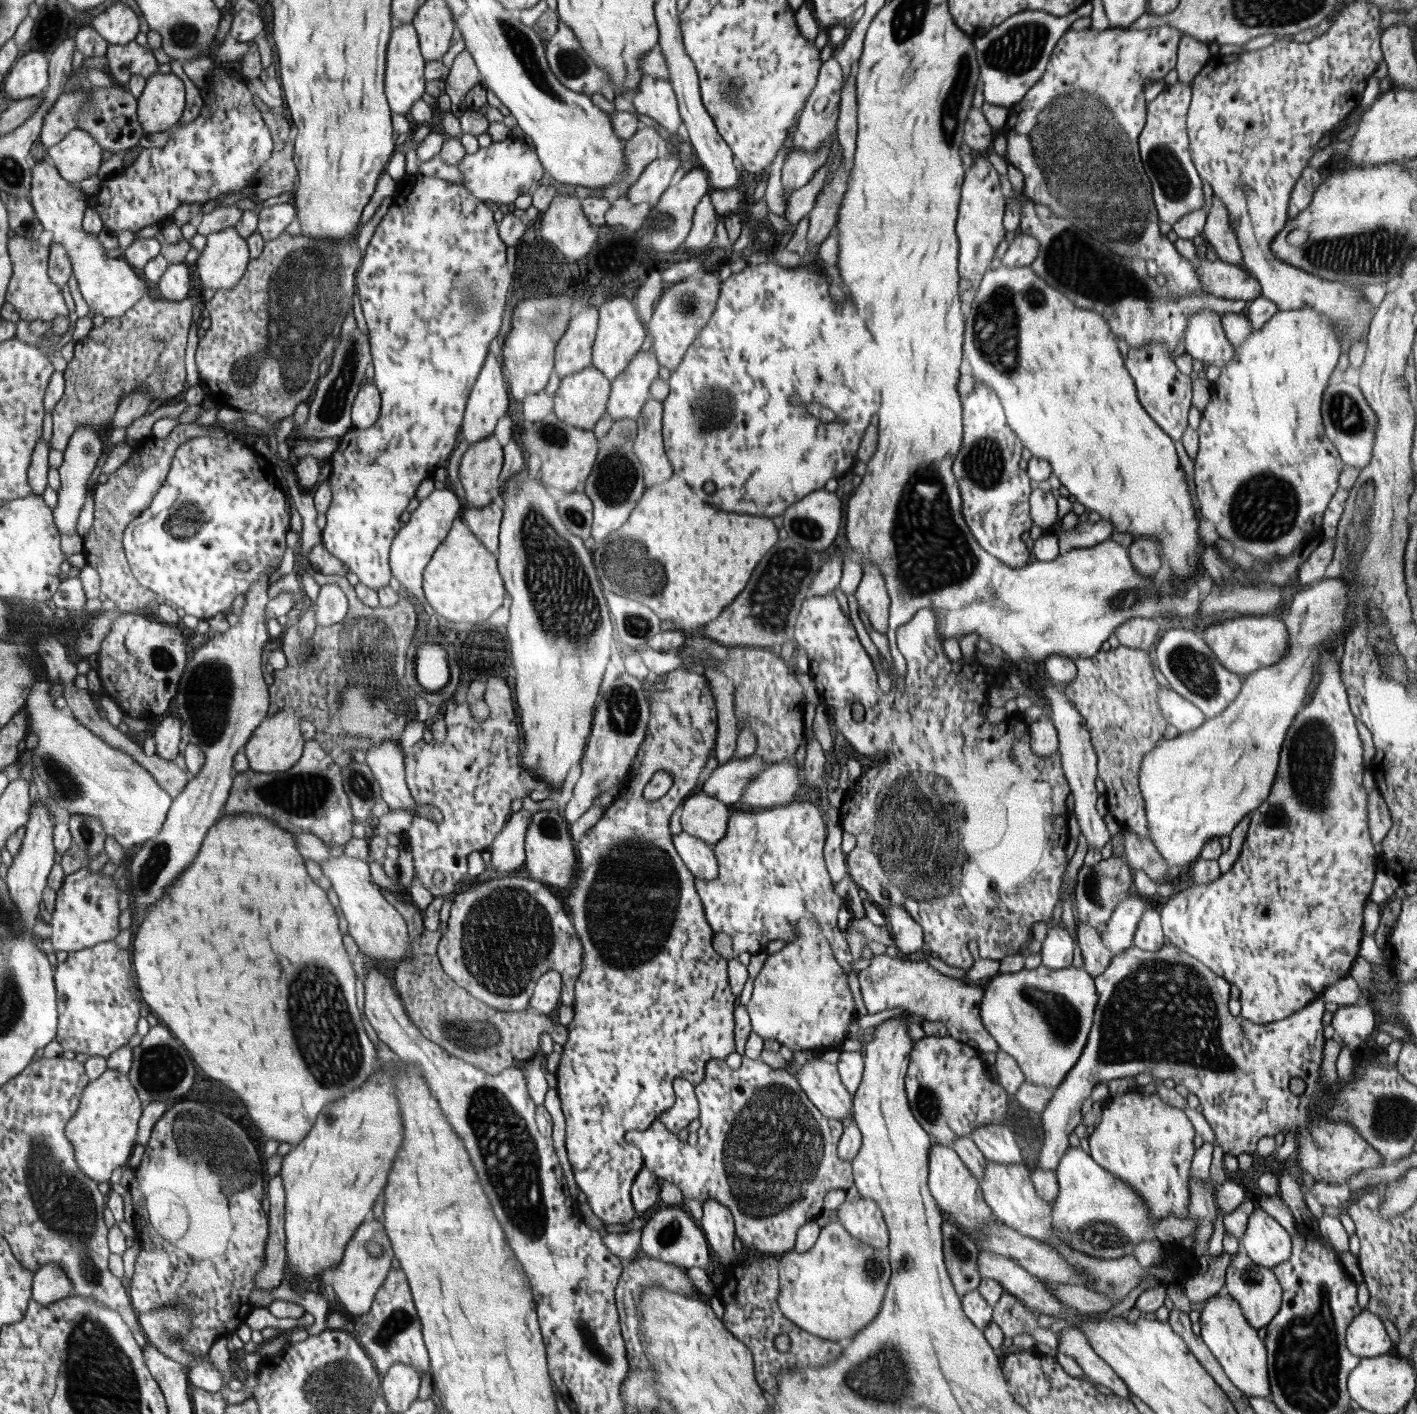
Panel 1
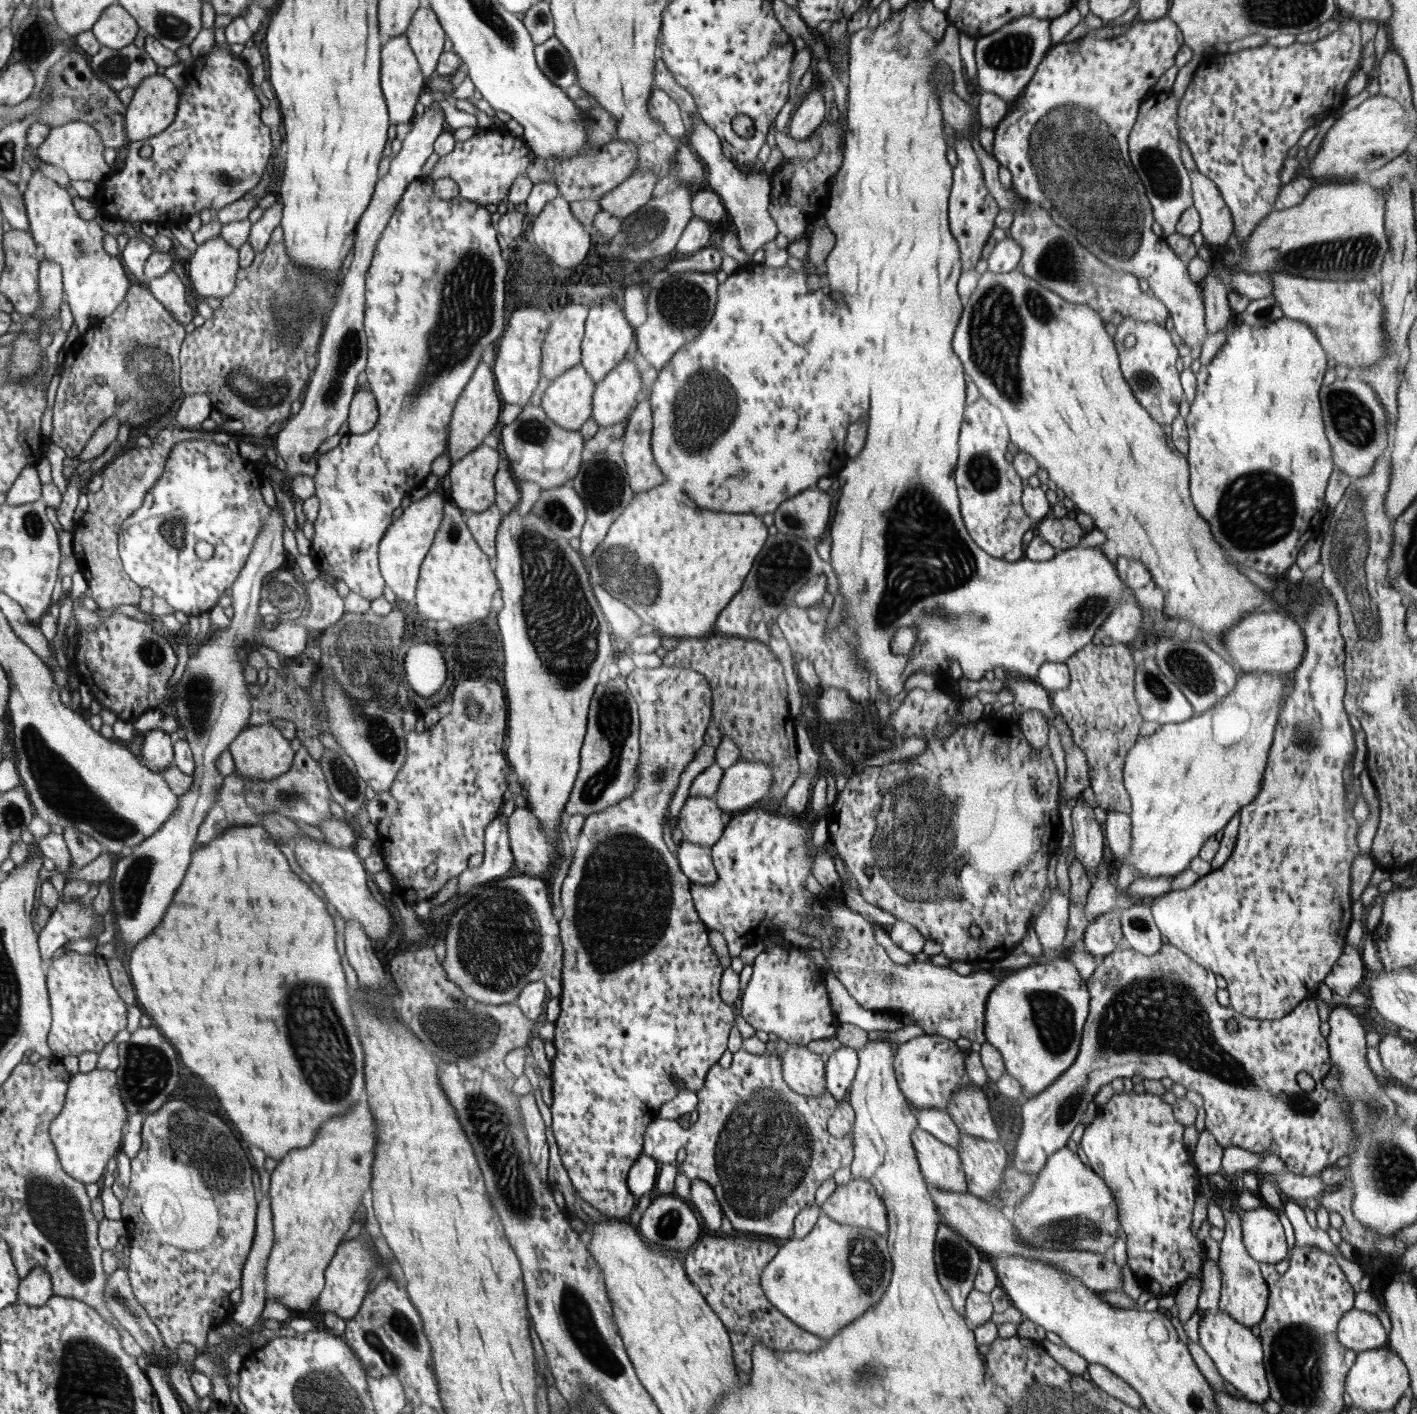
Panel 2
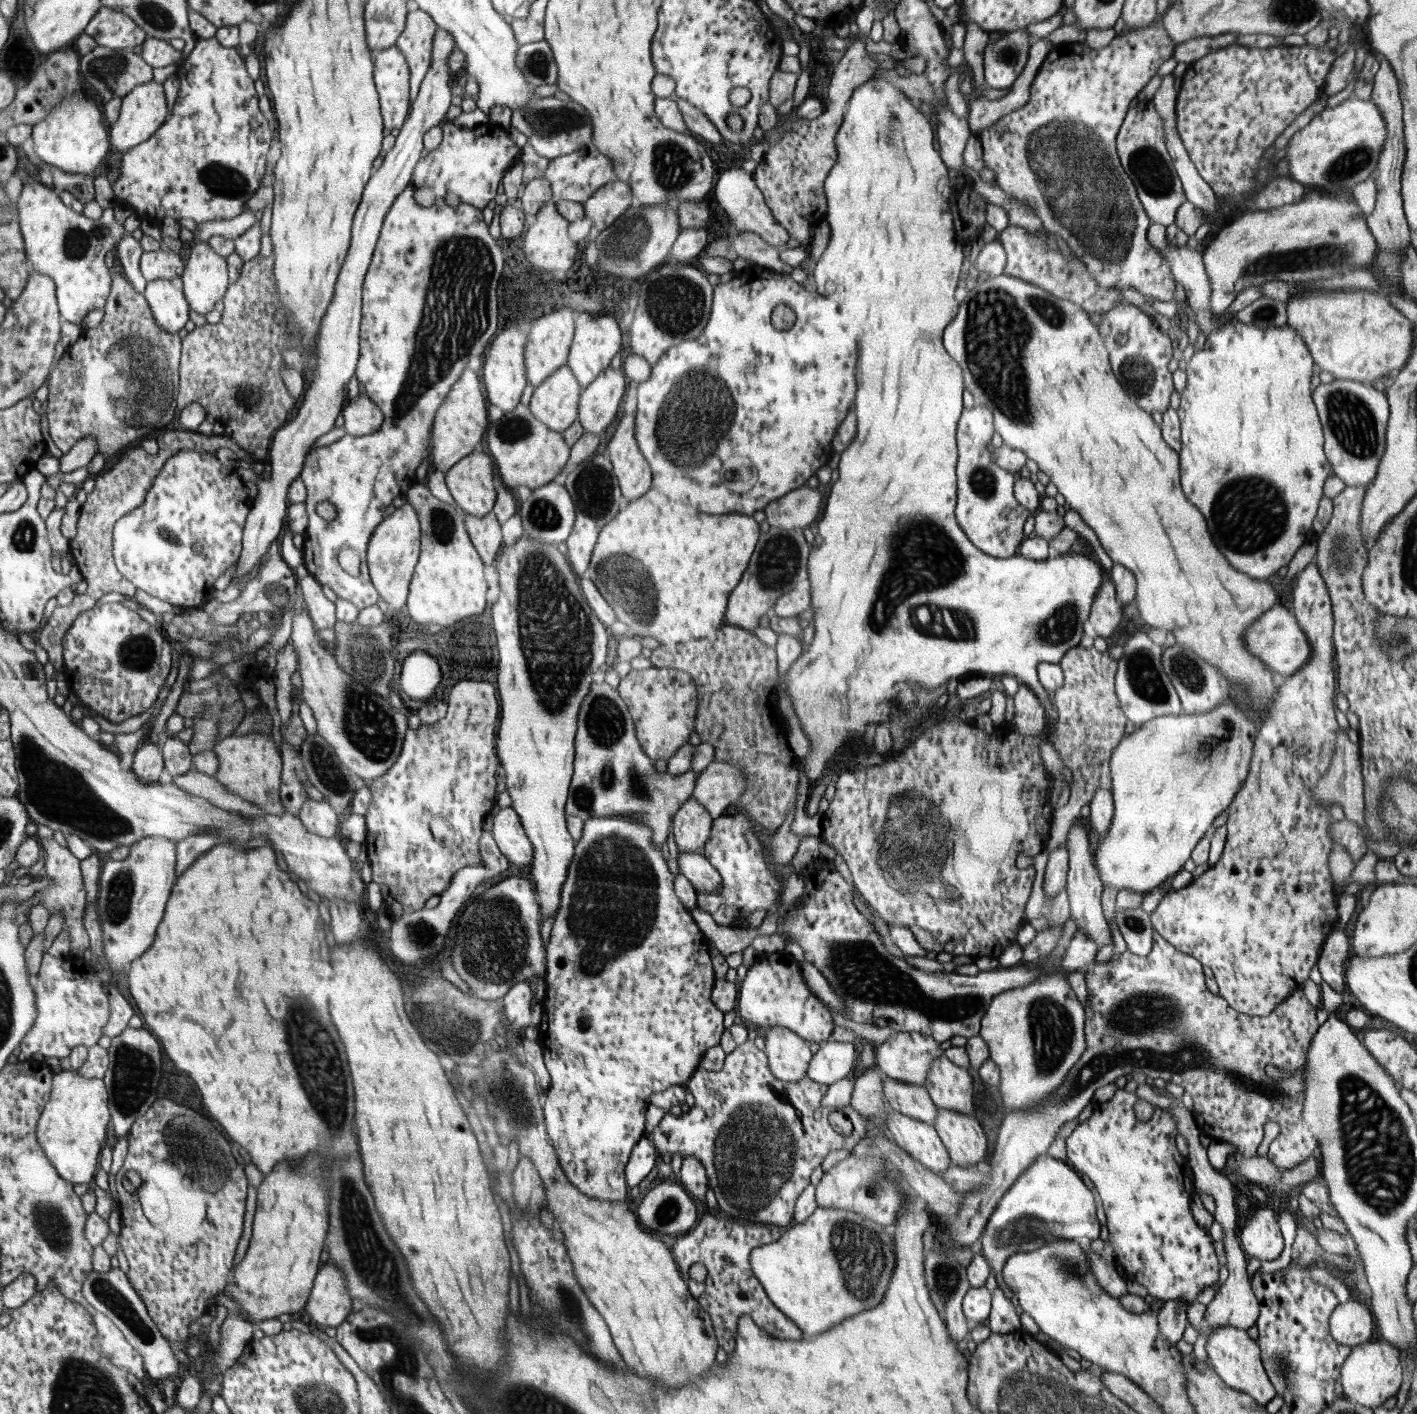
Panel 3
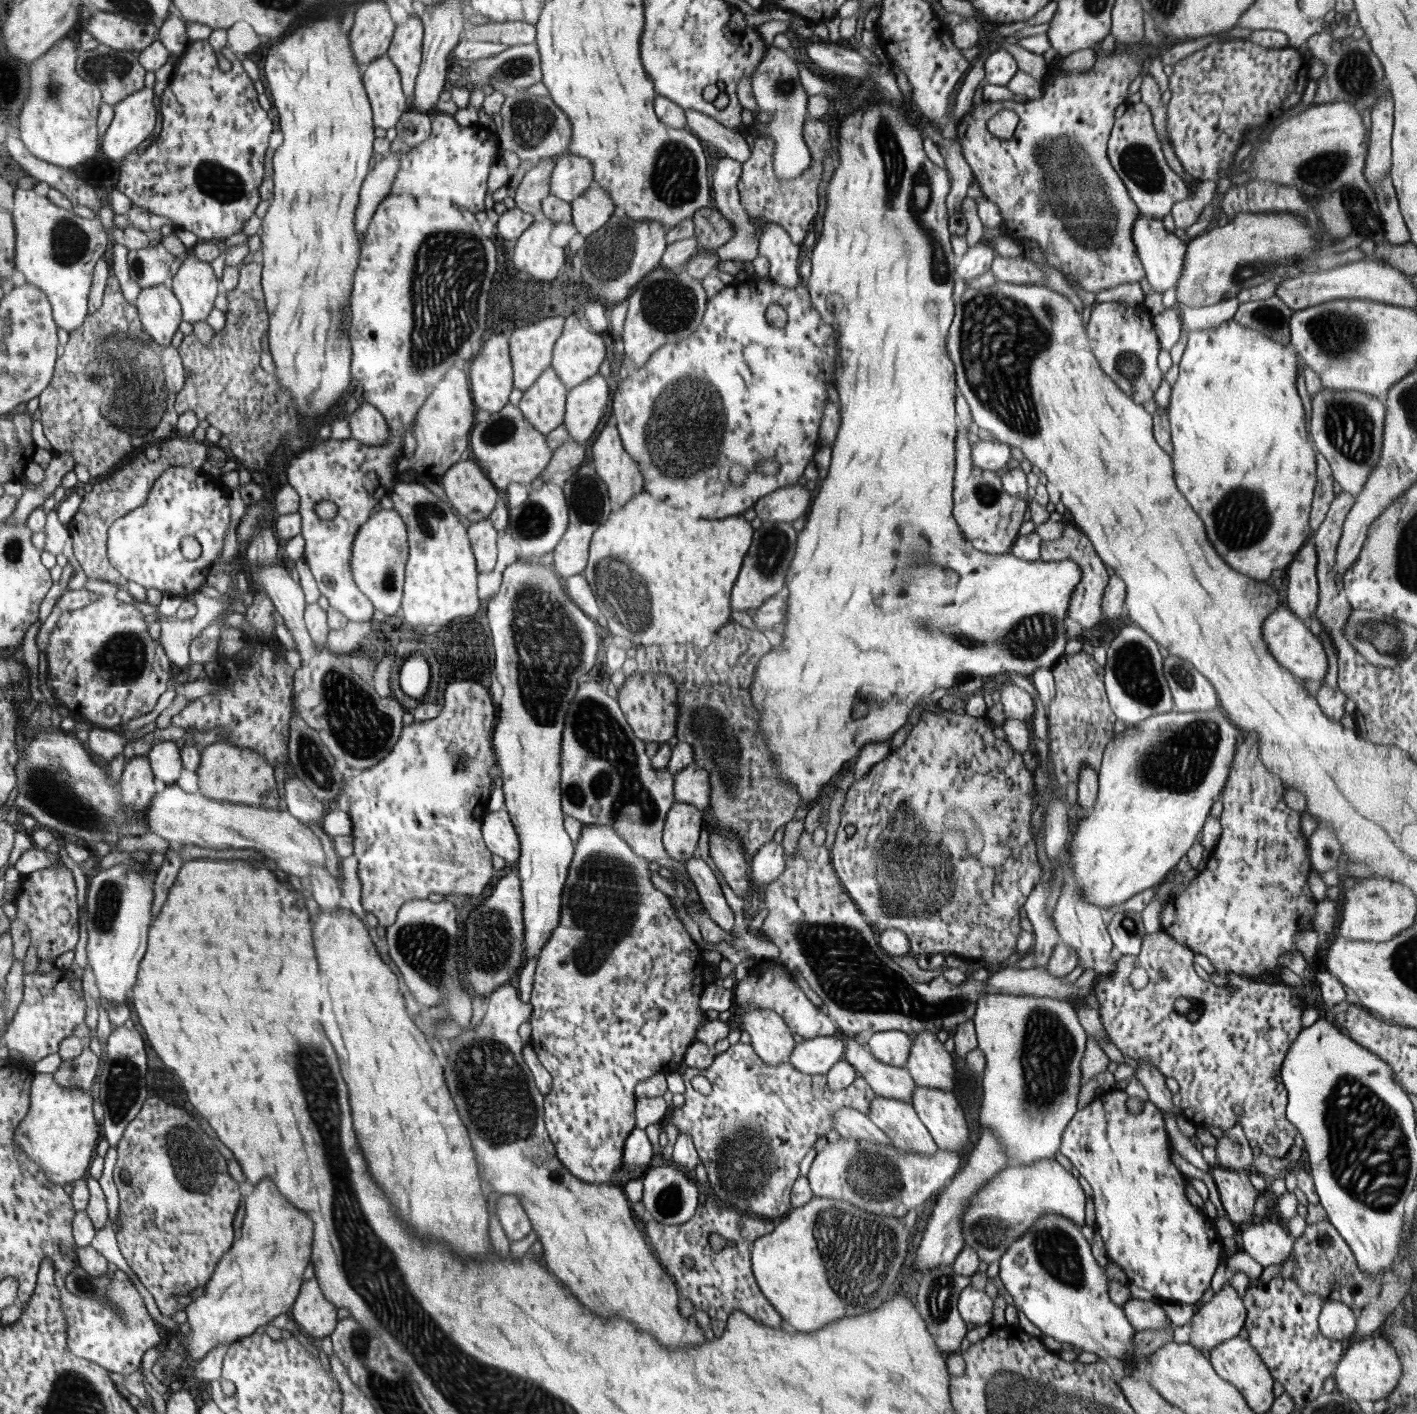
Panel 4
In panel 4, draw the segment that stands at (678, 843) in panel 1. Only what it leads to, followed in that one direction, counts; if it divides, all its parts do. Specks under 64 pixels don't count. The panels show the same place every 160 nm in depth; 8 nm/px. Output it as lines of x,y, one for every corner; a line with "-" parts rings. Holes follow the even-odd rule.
692,858
685,863
687,876
696,887
699,900
704,905
705,912
717,926
730,931
734,929
734,916
728,907
724,893
720,889
720,882
712,868
698,858

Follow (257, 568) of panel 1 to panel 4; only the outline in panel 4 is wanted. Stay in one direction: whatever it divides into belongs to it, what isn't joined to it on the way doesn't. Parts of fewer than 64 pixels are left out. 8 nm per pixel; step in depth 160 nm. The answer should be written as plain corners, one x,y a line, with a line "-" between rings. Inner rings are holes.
172,467
172,472
164,471
160,475
160,484
152,487
152,496
148,504
135,508
126,516
116,519
107,532
107,555
110,561
130,582
137,582
147,589
159,590
164,596
195,595
206,586
208,568
221,556
224,548
224,536
230,528
230,504
228,495
222,490
222,482
217,477
207,475
202,469
-
184,536
193,536
201,544
201,555
195,560
188,560
180,551
180,542

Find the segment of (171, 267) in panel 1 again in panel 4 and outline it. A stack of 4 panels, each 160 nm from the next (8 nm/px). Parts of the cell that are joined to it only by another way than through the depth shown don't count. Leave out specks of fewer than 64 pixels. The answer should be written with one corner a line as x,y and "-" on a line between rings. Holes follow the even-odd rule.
164,284
145,288
134,304
139,310
144,332
162,348
170,346
183,316
182,302
175,292

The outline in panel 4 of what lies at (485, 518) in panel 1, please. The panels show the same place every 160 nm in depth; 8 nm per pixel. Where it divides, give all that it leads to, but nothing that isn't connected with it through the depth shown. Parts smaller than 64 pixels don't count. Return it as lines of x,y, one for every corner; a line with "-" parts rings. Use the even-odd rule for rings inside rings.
489,518
470,523
468,527
468,536
471,536
480,572
488,572
496,564
496,529

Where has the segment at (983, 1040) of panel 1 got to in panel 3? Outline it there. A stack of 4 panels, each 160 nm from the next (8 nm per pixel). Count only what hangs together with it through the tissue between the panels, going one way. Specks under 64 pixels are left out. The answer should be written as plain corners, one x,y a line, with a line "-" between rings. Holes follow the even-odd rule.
814,862
808,871
802,874
808,886
804,894
797,899
792,908
796,908
796,918
790,917
787,911
782,911
785,924
784,938
788,942
797,942
805,951
806,961
812,963
828,979
836,994
839,994
847,1004
842,1015
854,1022
864,1022
874,1026
890,1026
896,1032
921,1032
932,1036
939,1043
953,1036
972,1038
979,1034
981,1018
990,1006
994,995
1015,988
1028,986
1041,974
1041,968
1024,967
1023,963
1016,968
996,968
992,971
980,971
977,975
961,975
958,972
926,972
906,963
886,950
880,935
876,933
873,924
860,914
854,905
852,885
840,875
831,862

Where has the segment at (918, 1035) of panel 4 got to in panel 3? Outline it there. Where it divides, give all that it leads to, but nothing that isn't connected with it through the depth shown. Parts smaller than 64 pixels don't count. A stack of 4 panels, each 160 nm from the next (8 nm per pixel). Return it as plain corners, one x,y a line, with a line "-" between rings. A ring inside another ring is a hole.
943,1054
940,1056
940,1059
932,1061
932,1067
928,1071
925,1087
936,1106
975,1117
972,1077
970,1077
966,1069
950,1062
946,1055

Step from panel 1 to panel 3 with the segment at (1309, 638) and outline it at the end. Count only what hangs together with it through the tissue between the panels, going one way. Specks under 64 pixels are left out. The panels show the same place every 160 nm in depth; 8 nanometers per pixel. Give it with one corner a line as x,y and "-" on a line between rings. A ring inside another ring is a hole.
1235,693
1231,697
1226,697
1216,708
1210,712
1188,715
1180,712
1178,715
1166,715
1154,718
1152,722
1146,722
1142,728
1138,728
1136,732
1128,734
1122,738
1122,742
1113,750
1110,759
1110,792
1112,794
1112,803
1114,803
1114,817
1112,817
1112,825
1109,832
1105,836
1101,836
1098,848
1094,854
1094,864
1102,879
1103,885
1111,884
1120,889
1129,888
1137,893
1147,894
1153,888
1161,887
1163,882
1176,875
1183,869
1186,861
1191,860
1192,851
1200,839
1206,834
1206,831
1212,830
1214,821
1220,814
1228,809
1232,804
1236,791
1240,790
1240,786
1244,785
1244,781
1249,773
1249,764
1252,762
1254,740
1258,736
1258,726
1256,722
1250,719
1250,713
1244,712
1240,706
1234,701

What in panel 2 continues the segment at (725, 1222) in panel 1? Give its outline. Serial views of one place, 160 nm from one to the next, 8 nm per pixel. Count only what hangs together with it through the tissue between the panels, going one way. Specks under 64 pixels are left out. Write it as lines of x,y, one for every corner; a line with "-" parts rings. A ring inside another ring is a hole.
695,1178
691,1180
690,1196
691,1204
700,1212
709,1232
721,1233
723,1212
712,1187
705,1180

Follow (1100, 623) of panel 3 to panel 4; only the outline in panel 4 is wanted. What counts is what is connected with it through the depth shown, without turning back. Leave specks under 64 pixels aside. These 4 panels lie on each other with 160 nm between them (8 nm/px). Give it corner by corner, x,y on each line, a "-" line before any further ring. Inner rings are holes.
1067,517
1061,520
1064,525
1062,537
1056,541
1041,541
1041,559
1046,562
1073,560
1081,568
1080,583
1072,593
1067,615
1078,620
1084,628
1094,628
1103,618
1103,594
1108,586
1108,570
1103,560
1097,555
1088,536
1078,529

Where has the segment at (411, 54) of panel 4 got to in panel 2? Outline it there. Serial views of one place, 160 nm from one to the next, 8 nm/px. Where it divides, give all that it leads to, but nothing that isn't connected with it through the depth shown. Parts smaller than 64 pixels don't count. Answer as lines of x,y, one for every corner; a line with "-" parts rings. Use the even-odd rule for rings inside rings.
428,4
415,12
408,30
405,32
411,47
418,57
424,76
432,76
443,54
444,40
447,33
440,24
439,17

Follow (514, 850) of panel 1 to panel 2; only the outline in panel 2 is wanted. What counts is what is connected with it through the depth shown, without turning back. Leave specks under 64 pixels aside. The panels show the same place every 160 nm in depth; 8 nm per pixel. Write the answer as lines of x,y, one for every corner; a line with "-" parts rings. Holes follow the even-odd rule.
498,816
487,828
483,864
459,874
456,895
466,894
472,886
494,880
498,876
503,878
514,868
515,861
506,821
508,816

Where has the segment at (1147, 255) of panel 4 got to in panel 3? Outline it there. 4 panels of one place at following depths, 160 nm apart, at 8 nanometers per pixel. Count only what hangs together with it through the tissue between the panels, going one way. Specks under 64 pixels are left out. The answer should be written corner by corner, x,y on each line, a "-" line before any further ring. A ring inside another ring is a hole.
1151,223
1147,230
1147,239
1167,260
1176,284
1184,286
1186,304
1192,310
1210,311
1208,299
1211,297
1211,284
1206,274
1203,256
1185,246
1170,246
1166,238
1167,227

